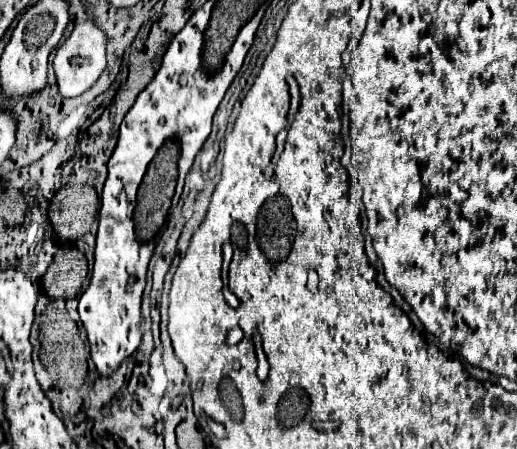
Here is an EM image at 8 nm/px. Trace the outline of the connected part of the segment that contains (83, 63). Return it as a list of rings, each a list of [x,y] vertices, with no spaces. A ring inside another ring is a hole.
[[[94,21],[74,23],[70,37],[58,47],[54,57],[58,89],[62,97],[76,97],[90,89],[106,69],[106,35]]]

